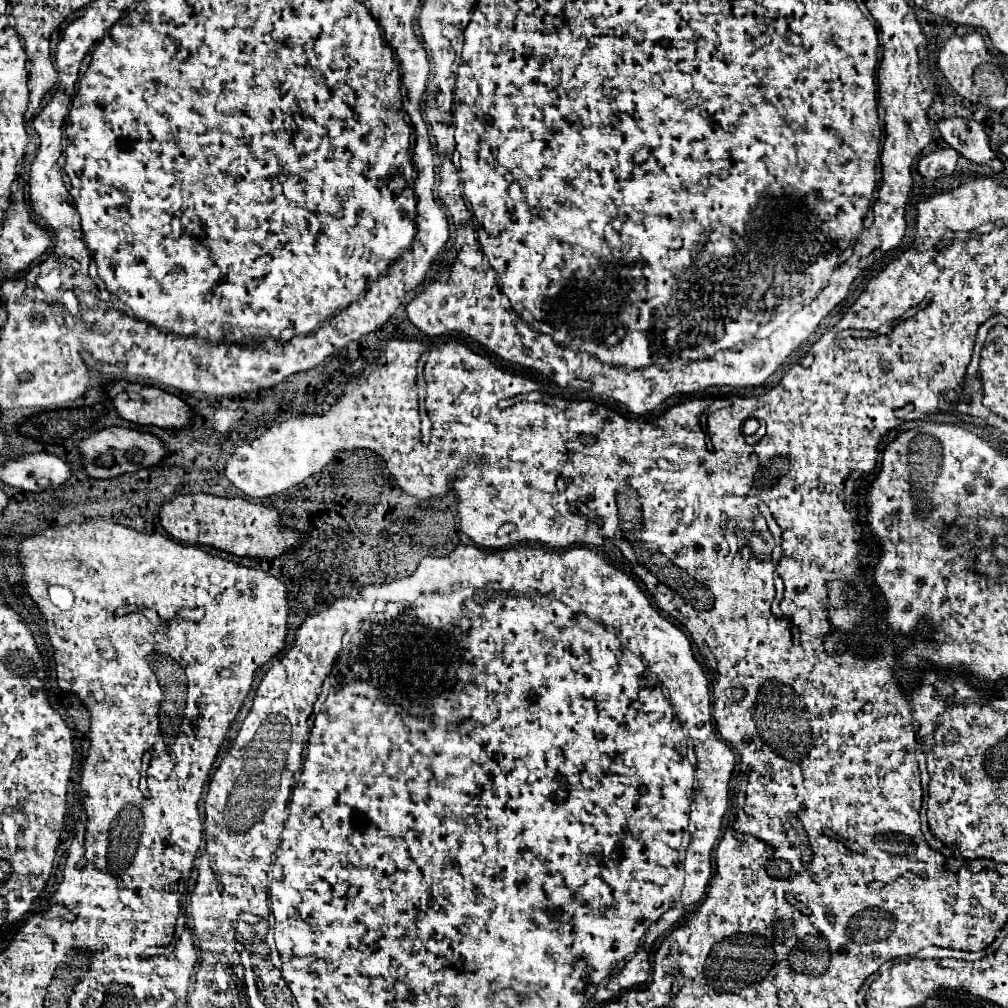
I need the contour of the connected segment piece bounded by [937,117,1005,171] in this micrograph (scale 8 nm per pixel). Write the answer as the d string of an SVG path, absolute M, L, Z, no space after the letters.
M943 119L937 123L937 129L941 137L963 157L967 157L973 163L989 165L993 171L1003 171L1001 159L991 149L989 137L981 123L969 121L969 119Z

